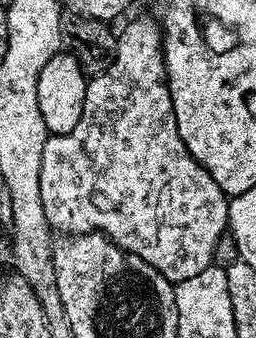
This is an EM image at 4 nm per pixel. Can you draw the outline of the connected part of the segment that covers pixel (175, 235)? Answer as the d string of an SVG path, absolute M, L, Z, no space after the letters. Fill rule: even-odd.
M135 19L117 35L117 53L115 59L104 71L92 74L87 80L85 93L85 109L81 113L81 121L77 121L77 129L73 133L51 135L48 138L41 157L41 205L45 205L45 217L49 221L52 232L62 233L67 237L98 233L112 239L122 250L131 255L141 257L153 269L157 269L173 285L194 277L197 273L212 266L215 250L219 240L224 238L227 226L227 205L229 196L209 177L209 173L189 153L185 141L181 141L181 133L177 129L177 121L173 113L173 101L167 88L167 66L163 60L163 33L158 22L151 19Z

